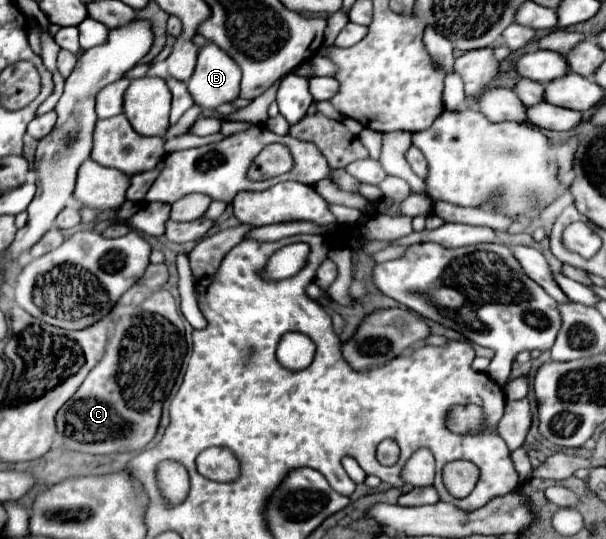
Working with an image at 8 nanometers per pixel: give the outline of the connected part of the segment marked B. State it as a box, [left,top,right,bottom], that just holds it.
[187,43,239,109]

